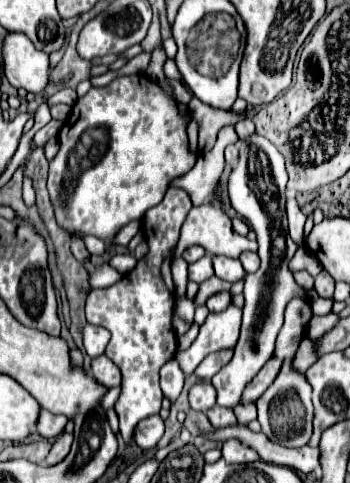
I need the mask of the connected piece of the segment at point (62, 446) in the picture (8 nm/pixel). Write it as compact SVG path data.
M62 433L62 435L54 441L54 445L52 445L52 449L50 449L48 457L46 457L46 465L56 465L56 463L60 463L60 461L68 455L70 445L72 445L72 435L70 435L70 433Z

